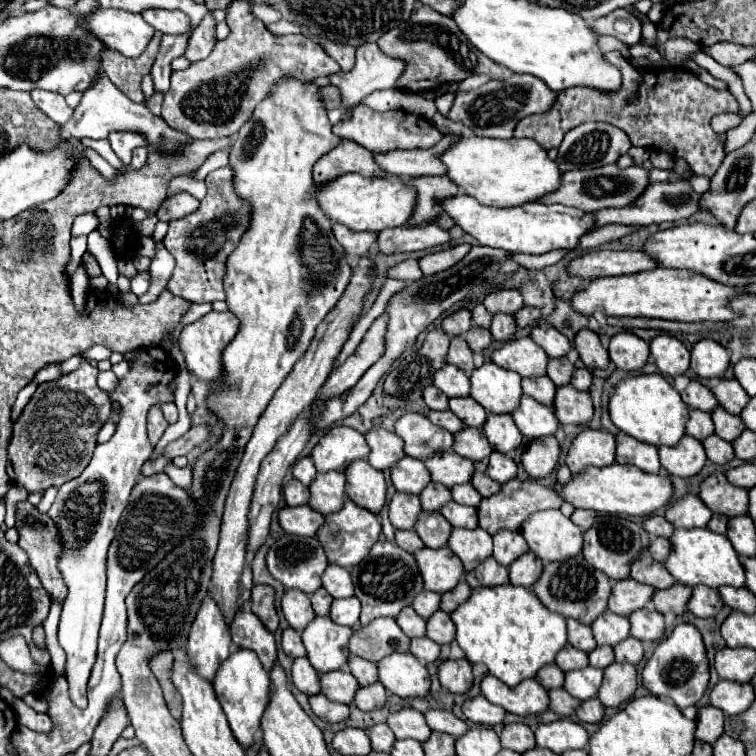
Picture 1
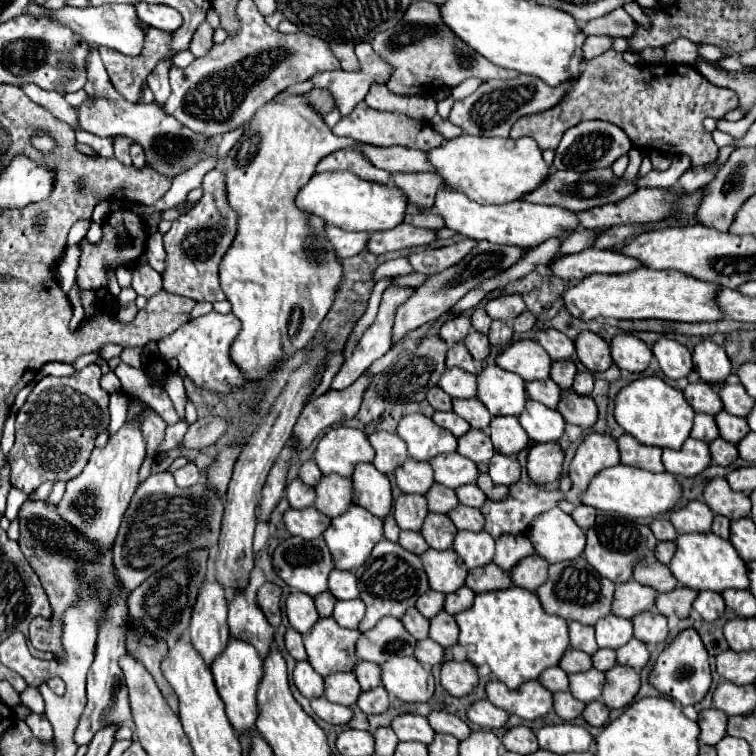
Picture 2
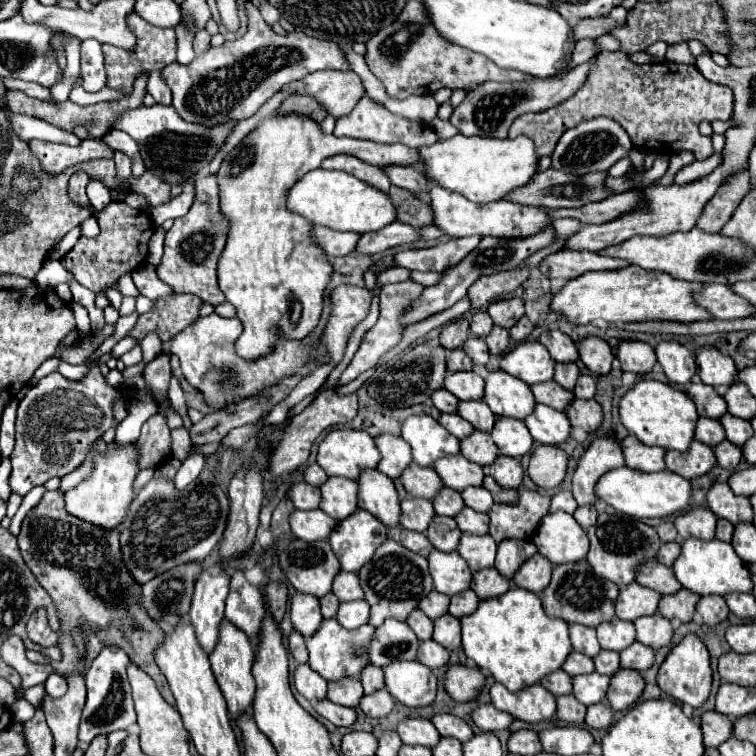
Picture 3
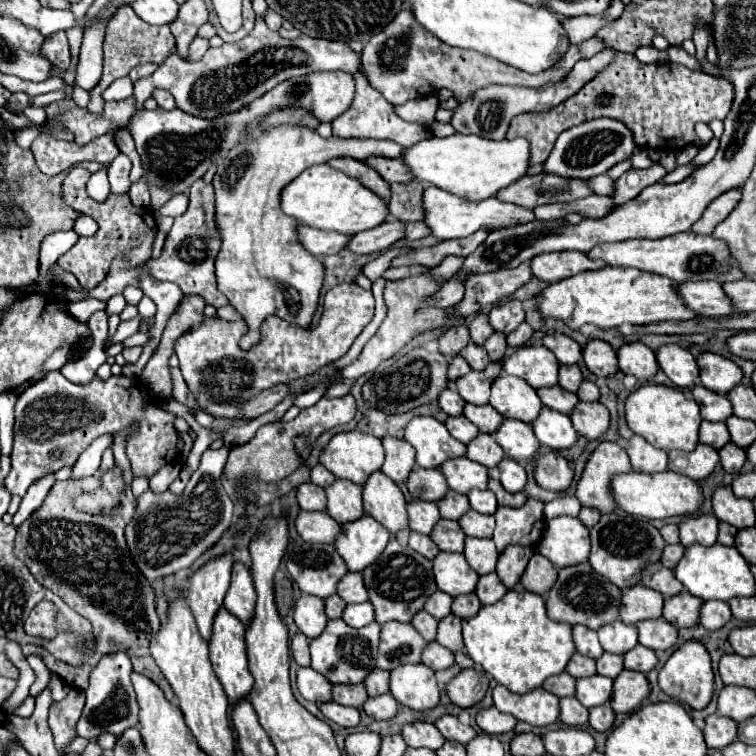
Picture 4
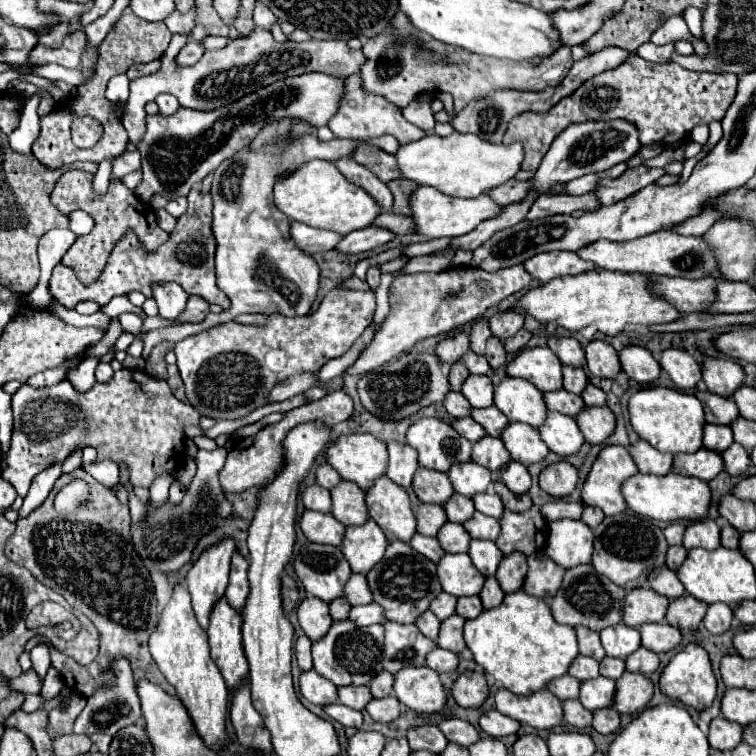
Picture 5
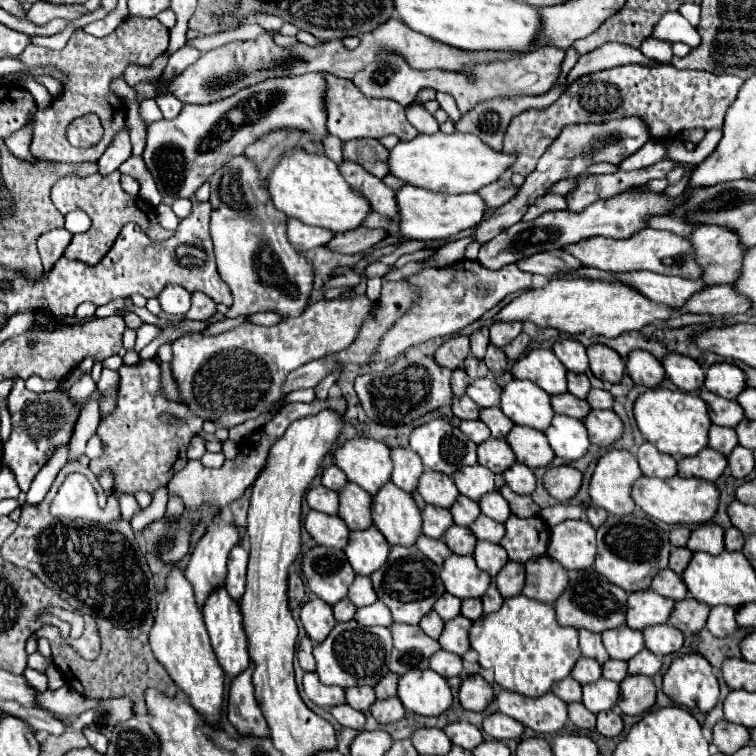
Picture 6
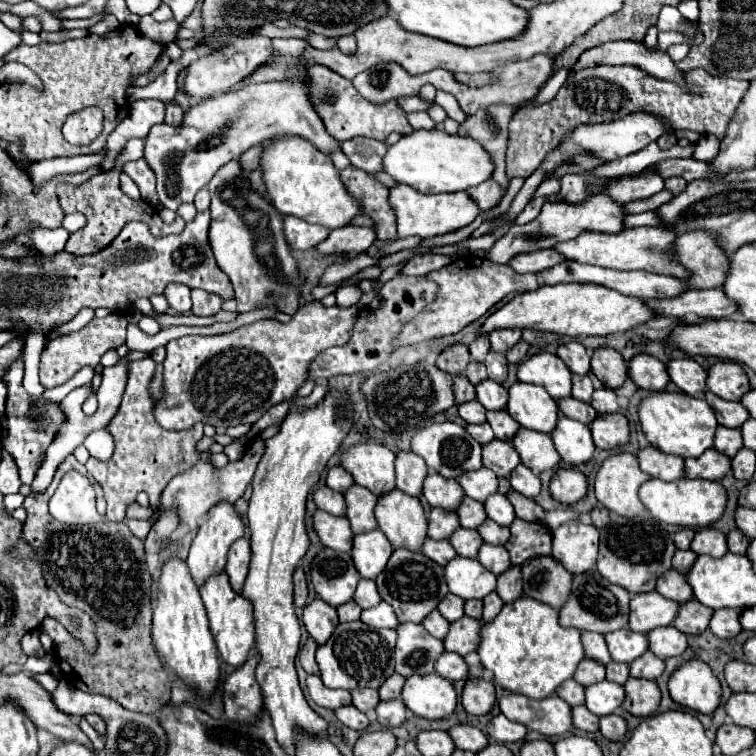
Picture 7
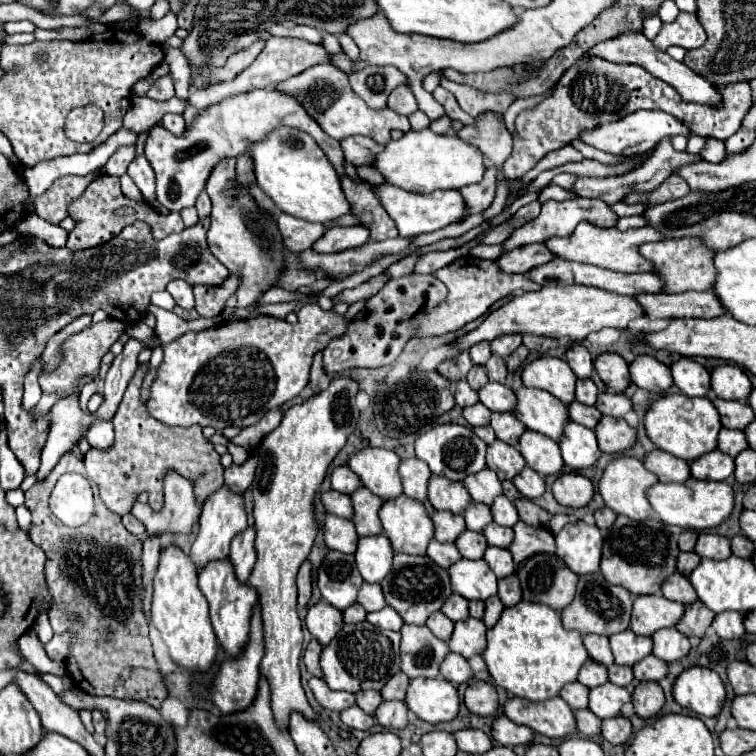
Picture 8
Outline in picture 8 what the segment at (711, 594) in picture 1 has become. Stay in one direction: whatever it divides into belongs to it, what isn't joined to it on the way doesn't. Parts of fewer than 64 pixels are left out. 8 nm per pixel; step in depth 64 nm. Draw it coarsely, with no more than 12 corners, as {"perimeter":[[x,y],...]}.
{"perimeter":[[740,612],[716,614],[712,628],[724,640],[746,632]]}

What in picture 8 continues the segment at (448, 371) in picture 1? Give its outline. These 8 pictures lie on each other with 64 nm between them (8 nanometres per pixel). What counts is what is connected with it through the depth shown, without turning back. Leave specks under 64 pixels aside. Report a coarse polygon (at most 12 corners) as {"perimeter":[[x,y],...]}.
{"perimeter":[[496,382],[478,390],[480,402],[492,412],[512,412],[512,388]]}

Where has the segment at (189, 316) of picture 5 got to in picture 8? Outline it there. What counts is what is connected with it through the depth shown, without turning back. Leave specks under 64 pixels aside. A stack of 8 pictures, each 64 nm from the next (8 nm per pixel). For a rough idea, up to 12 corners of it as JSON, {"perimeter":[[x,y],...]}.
{"perimeter":[[230,276],[222,286],[196,286],[196,312],[216,318],[240,280]]}

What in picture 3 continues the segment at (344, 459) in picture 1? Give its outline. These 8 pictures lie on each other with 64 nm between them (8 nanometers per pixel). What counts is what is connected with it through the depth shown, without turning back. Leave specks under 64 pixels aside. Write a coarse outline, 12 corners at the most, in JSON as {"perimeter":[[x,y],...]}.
{"perimeter":[[332,430],[318,446],[328,476],[356,480],[376,468],[374,438]]}

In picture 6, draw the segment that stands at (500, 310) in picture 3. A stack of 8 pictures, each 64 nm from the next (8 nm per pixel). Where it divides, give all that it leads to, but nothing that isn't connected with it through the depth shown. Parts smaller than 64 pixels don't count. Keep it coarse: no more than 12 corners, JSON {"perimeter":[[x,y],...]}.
{"perimeter":[[492,322],[490,342],[498,348],[522,332],[520,322]]}

